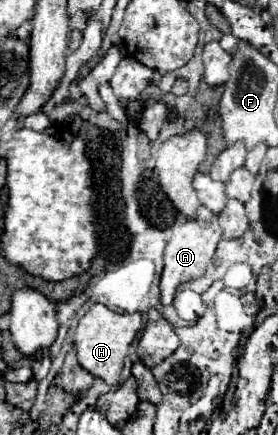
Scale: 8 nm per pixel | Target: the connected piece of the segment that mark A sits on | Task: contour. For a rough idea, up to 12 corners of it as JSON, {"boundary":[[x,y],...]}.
{"boundary":[[199,208],[165,246],[161,304],[201,278],[219,240],[219,220]]}

